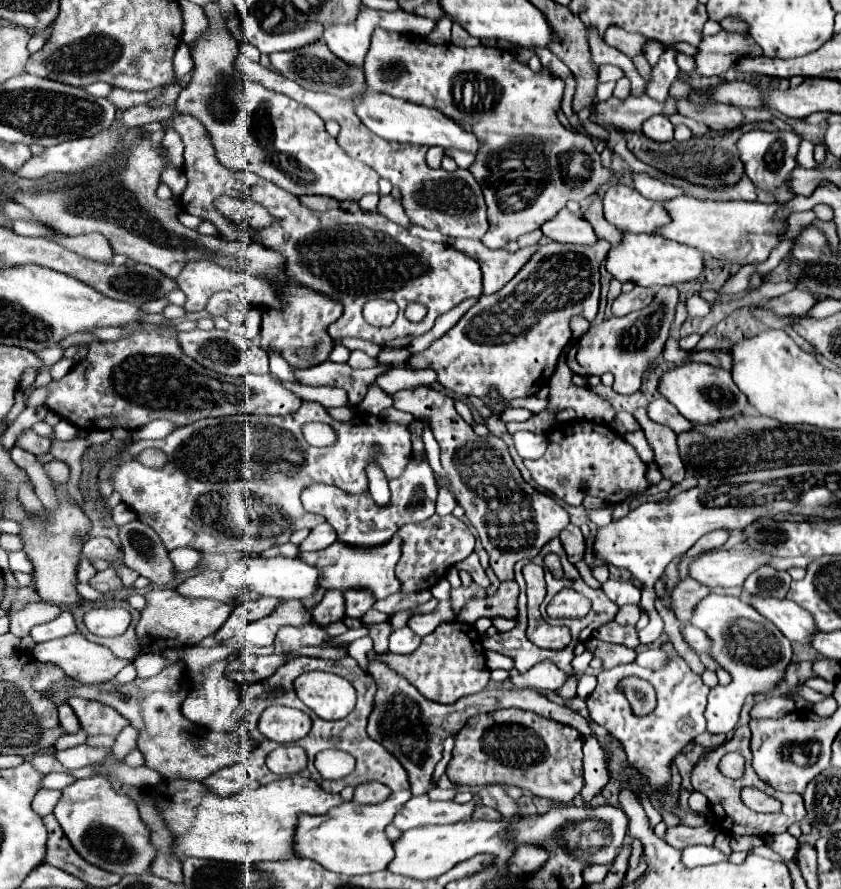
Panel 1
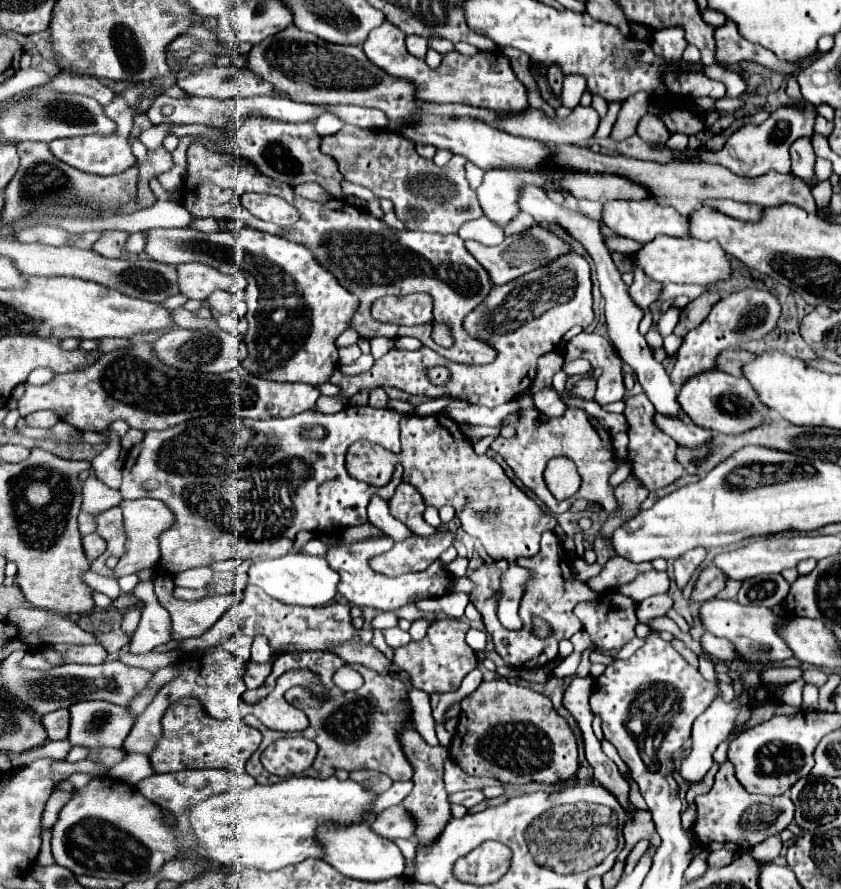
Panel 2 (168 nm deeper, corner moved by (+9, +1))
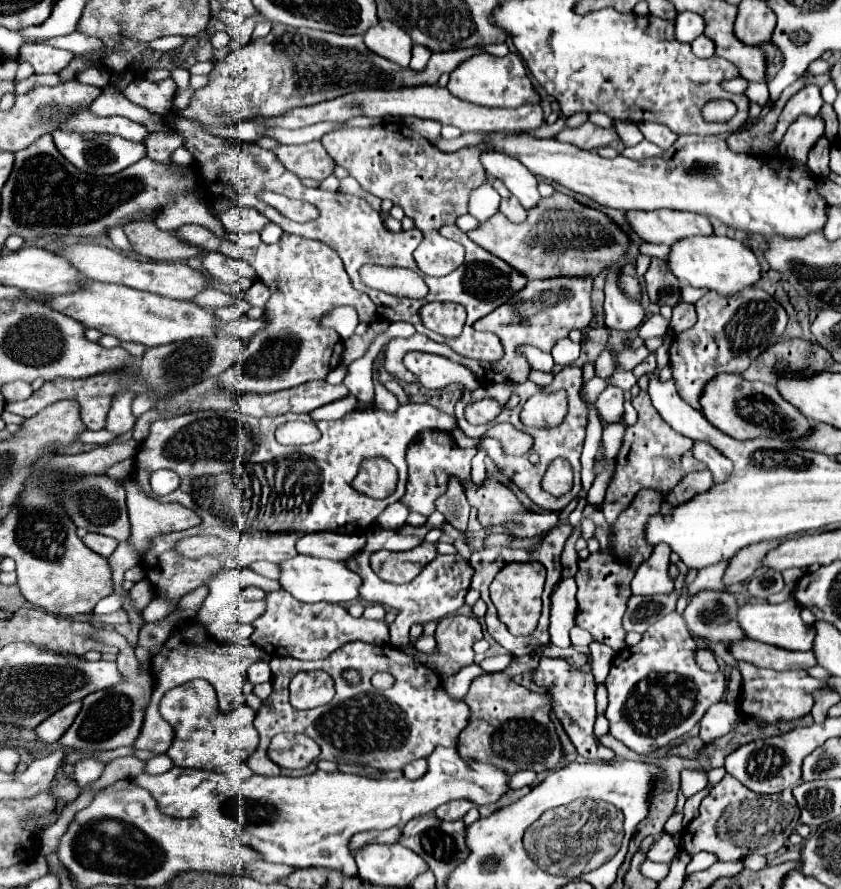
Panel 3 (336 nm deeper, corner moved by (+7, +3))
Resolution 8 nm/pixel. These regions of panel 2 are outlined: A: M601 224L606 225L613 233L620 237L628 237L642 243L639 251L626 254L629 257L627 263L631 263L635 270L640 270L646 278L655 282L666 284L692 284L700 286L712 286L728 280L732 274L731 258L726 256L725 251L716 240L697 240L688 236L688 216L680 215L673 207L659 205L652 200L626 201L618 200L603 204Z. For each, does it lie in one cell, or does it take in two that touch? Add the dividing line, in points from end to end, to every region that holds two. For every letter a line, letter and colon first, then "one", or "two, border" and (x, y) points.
A: two, border (687, 236), (658, 234), (642, 244)

